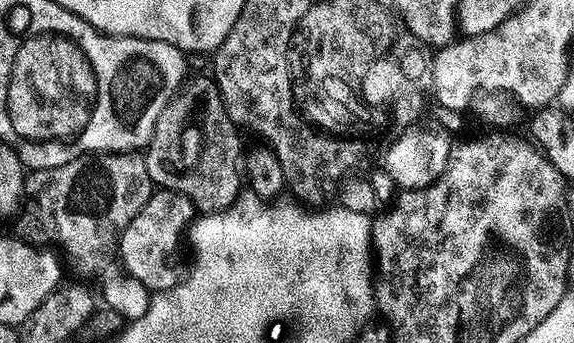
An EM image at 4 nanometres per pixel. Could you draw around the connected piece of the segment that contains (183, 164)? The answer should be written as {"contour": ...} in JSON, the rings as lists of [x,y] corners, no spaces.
{"contour":[[[205,77],[190,80],[170,101],[143,153],[154,186],[183,195],[202,214],[232,205],[243,189],[242,134],[227,115],[217,82]]]}

